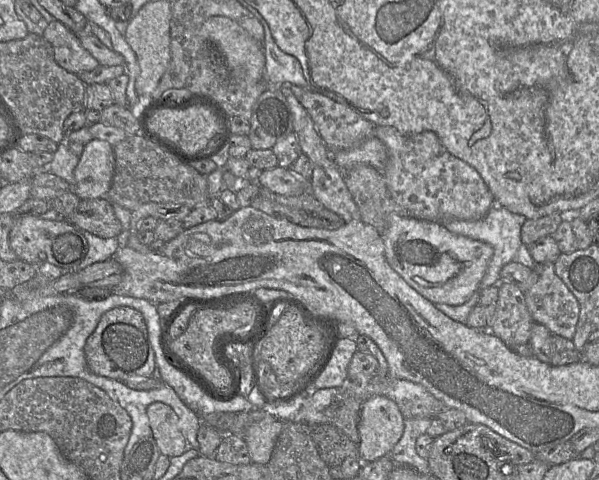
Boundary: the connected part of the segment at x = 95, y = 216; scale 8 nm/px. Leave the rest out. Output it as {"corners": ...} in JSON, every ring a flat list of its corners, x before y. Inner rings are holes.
{"corners":[[107,197,81,200,72,214,64,219,104,239,116,238,122,231,121,222]]}

